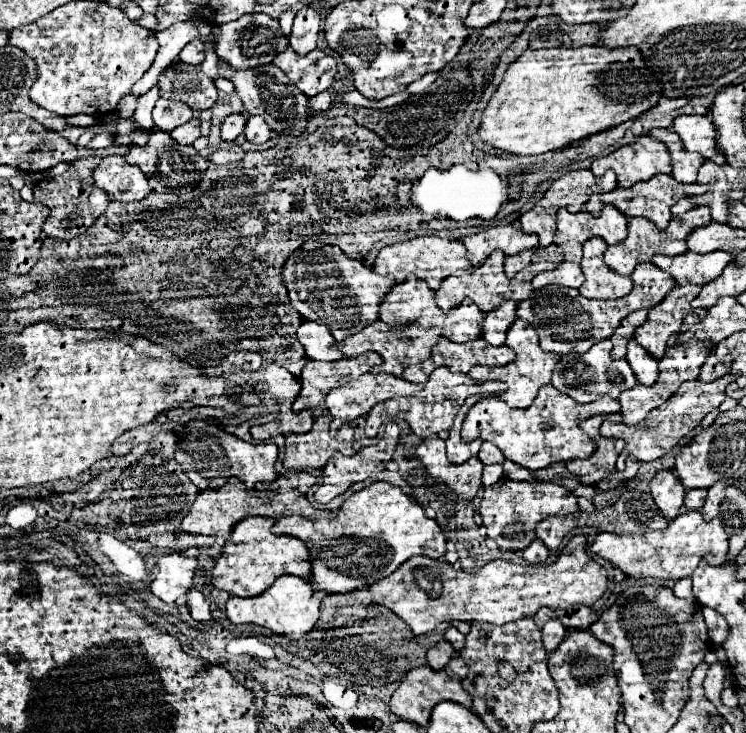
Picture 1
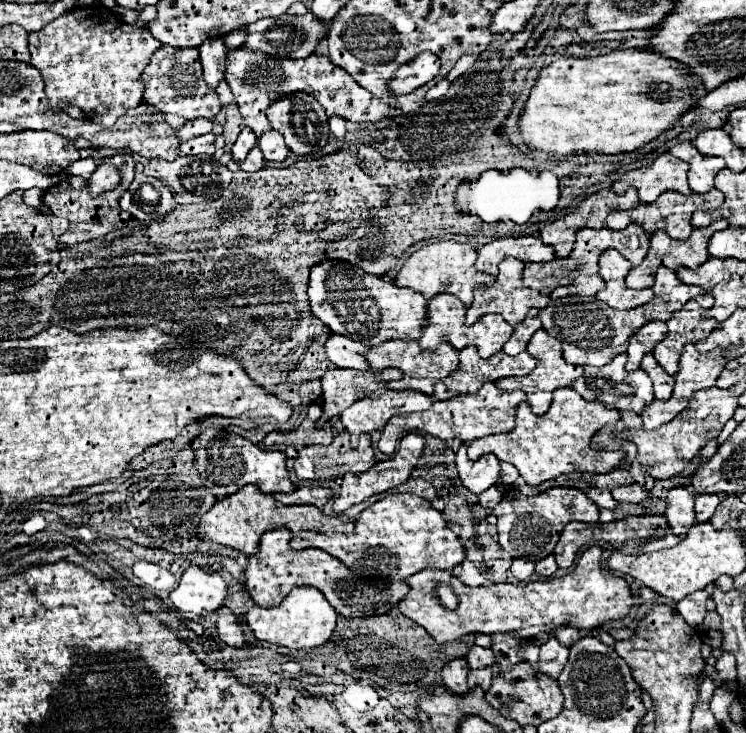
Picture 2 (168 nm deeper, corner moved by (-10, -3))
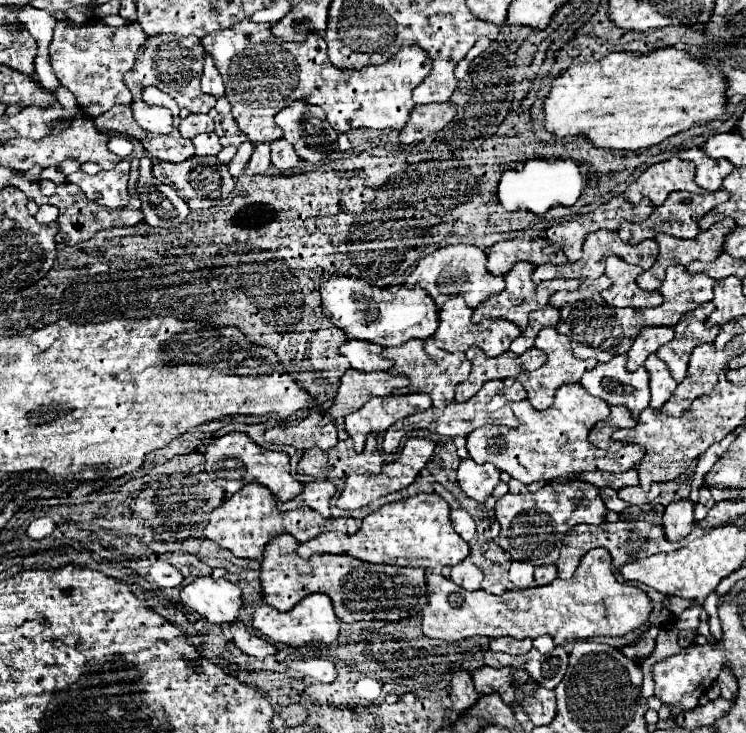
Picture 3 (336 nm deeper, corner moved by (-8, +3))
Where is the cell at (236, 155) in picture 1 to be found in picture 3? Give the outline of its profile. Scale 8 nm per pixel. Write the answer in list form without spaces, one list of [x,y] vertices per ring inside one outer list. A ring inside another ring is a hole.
[[[257,144],[253,154],[251,154],[251,160],[245,168],[247,174],[263,174],[267,168],[271,166],[271,160],[269,160],[269,144]]]

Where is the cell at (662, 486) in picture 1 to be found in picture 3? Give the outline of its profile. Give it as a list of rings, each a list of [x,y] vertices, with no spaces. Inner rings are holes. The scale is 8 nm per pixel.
[[[675,500],[663,512],[663,528],[665,536],[671,542],[683,540],[693,528],[693,502],[691,500]]]

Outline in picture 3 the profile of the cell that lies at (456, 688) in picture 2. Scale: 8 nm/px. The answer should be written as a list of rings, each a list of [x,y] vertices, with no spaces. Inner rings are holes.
[[[463,668],[453,672],[453,680],[451,680],[451,700],[453,700],[453,710],[455,712],[465,712],[465,708],[469,708],[469,704],[473,704],[473,700],[477,700],[477,690],[473,686],[471,674]]]

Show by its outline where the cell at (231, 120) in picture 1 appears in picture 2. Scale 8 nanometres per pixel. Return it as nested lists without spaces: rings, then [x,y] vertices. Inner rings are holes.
[[[245,128],[245,130],[239,134],[239,138],[237,138],[237,142],[235,142],[233,150],[231,150],[231,156],[233,156],[233,160],[237,160],[237,162],[243,162],[243,158],[247,158],[249,150],[251,150],[255,144],[257,144],[257,136],[253,134],[253,130]]]

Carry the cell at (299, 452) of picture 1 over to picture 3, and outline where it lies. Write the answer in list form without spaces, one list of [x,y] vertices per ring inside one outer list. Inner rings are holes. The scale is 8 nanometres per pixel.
[[[367,436],[365,450],[357,454],[353,450],[353,442],[339,440],[331,450],[321,450],[317,446],[303,452],[297,472],[307,474],[319,480],[335,480],[345,478],[351,472],[377,472],[379,470],[379,450],[375,436]]]

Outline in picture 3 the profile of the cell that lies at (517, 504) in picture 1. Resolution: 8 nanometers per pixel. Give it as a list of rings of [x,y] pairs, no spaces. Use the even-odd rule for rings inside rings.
[[[581,480],[551,482],[533,494],[505,494],[495,504],[495,520],[501,524],[499,546],[511,554],[513,560],[525,560],[535,566],[555,564],[563,536],[571,526],[587,522],[605,522],[607,508],[593,484]]]

